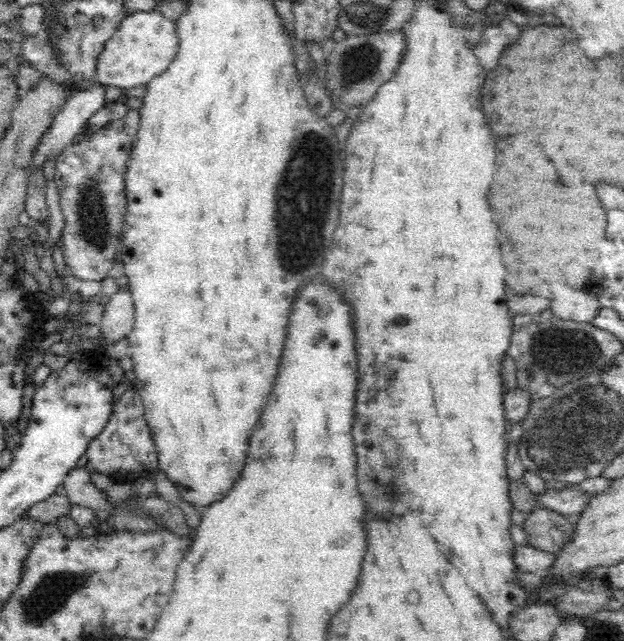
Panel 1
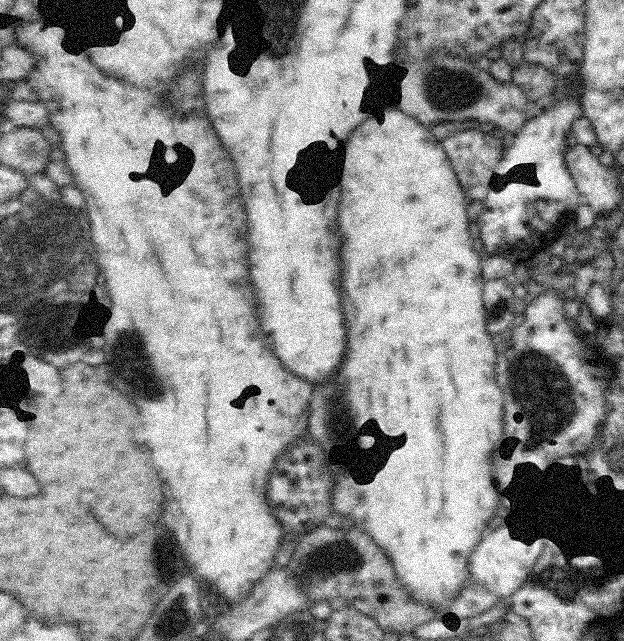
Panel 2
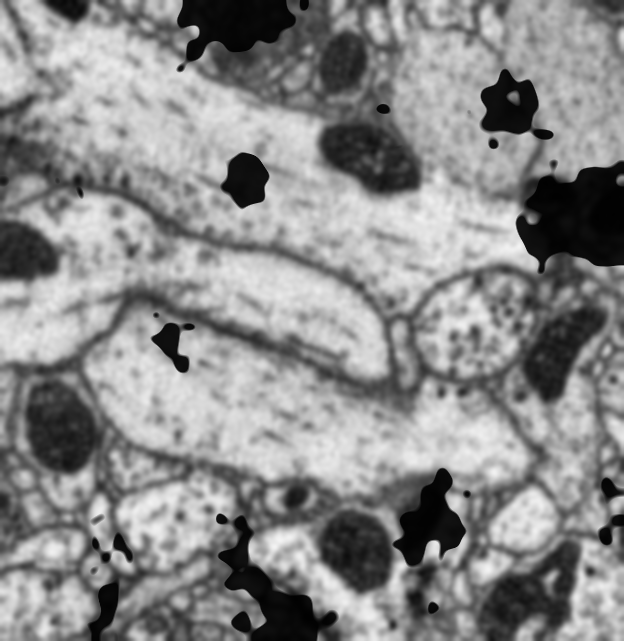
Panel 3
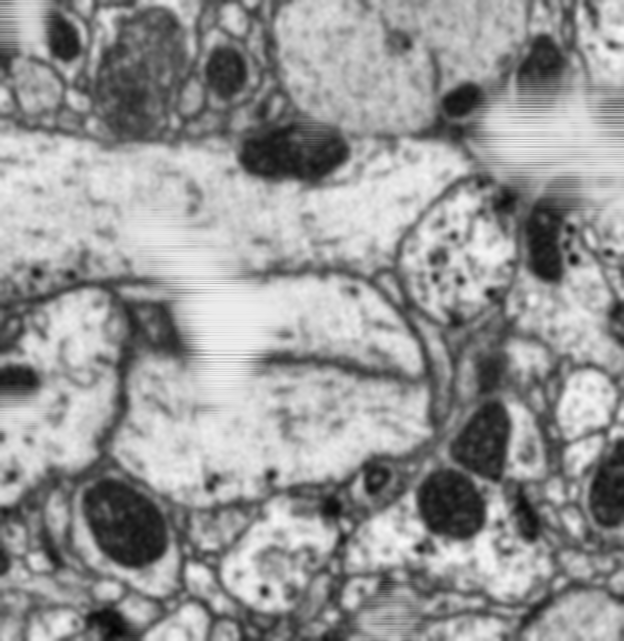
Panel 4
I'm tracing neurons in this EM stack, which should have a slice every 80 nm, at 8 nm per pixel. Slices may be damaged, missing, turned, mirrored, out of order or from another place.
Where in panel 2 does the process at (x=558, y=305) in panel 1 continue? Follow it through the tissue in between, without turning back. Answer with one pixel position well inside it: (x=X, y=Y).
(x=37, y=377)

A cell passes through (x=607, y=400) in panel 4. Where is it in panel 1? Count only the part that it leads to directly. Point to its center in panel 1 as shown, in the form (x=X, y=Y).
(x=143, y=44)

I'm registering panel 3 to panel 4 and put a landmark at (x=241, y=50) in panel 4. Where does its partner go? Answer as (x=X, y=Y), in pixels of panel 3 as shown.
(x=365, y=46)

